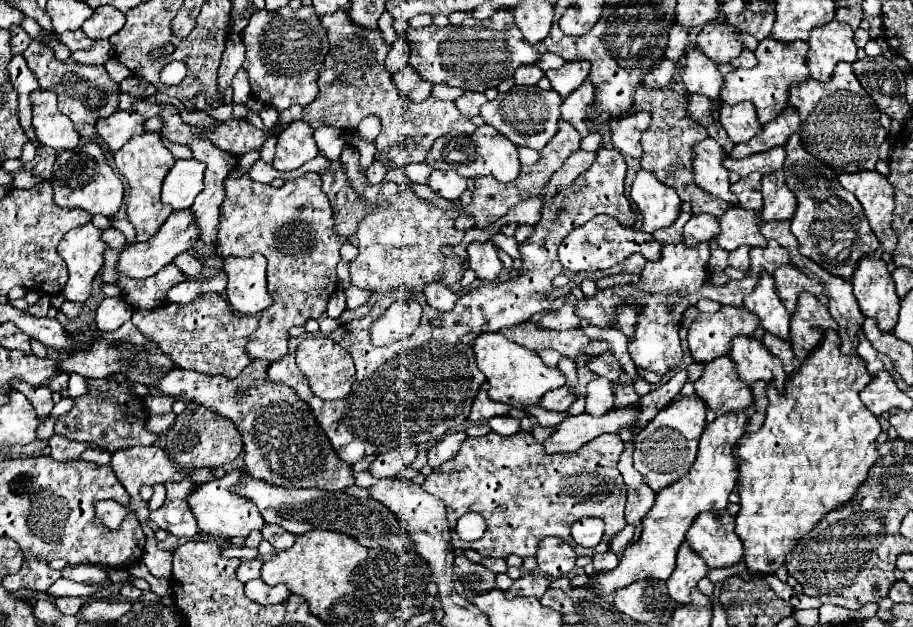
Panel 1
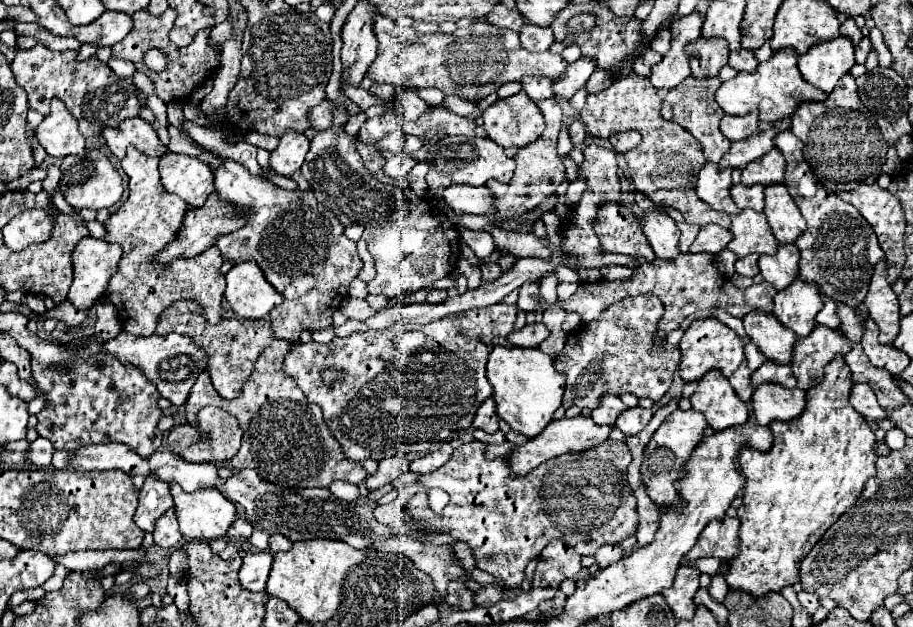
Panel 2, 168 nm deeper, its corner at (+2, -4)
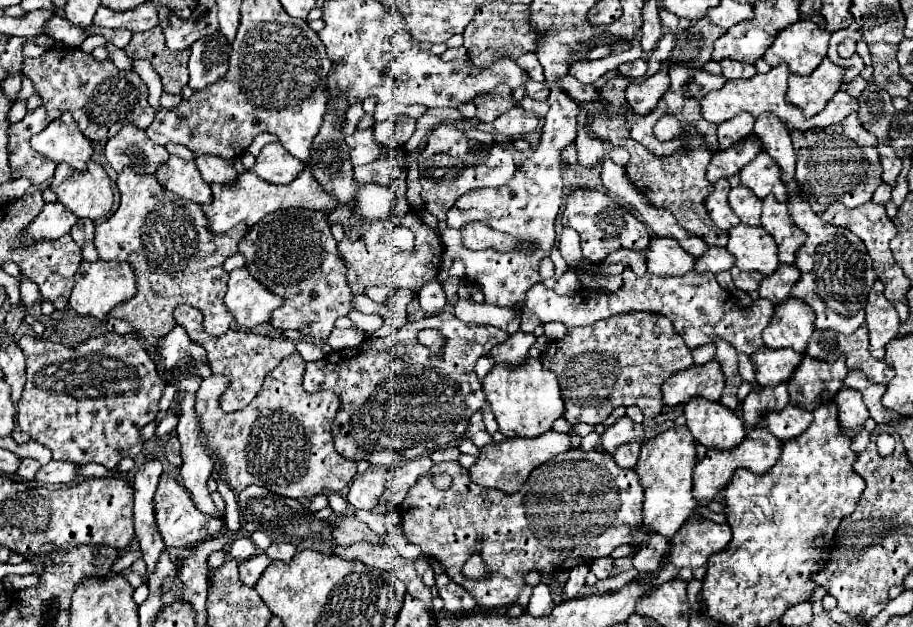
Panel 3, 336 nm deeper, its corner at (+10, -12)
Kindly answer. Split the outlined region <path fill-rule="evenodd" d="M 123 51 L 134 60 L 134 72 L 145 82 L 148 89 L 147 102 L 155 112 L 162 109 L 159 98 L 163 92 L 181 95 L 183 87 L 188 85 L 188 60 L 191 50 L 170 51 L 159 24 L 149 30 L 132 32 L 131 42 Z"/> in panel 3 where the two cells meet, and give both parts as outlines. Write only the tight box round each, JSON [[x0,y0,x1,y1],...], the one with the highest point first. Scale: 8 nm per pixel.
[[123,24,191,95],[134,60,164,112]]

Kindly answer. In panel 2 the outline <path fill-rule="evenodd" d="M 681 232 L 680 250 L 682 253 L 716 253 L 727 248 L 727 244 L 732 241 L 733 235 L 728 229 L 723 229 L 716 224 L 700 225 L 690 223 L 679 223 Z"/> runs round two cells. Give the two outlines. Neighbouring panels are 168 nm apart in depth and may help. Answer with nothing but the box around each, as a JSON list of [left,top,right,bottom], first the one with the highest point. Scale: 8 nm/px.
[[679,222,701,253],[689,224,733,256]]

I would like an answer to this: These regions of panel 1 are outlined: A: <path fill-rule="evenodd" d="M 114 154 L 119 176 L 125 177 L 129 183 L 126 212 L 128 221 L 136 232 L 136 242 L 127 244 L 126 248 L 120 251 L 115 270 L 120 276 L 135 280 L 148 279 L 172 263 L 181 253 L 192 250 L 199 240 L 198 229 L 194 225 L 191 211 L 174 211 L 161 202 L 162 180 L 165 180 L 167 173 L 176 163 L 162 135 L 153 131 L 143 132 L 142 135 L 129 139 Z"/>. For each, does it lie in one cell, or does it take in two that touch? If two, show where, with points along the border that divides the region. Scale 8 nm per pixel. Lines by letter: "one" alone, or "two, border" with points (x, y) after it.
A: two, border (173, 210), (151, 236), (144, 241), (136, 242)

